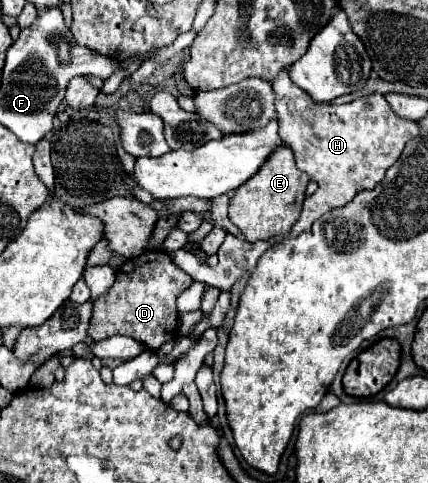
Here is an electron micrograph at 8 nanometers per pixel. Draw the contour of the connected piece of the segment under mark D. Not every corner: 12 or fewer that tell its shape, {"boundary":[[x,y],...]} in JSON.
{"boundary":[[150,249],[94,301],[88,335],[158,351],[194,279]]}

